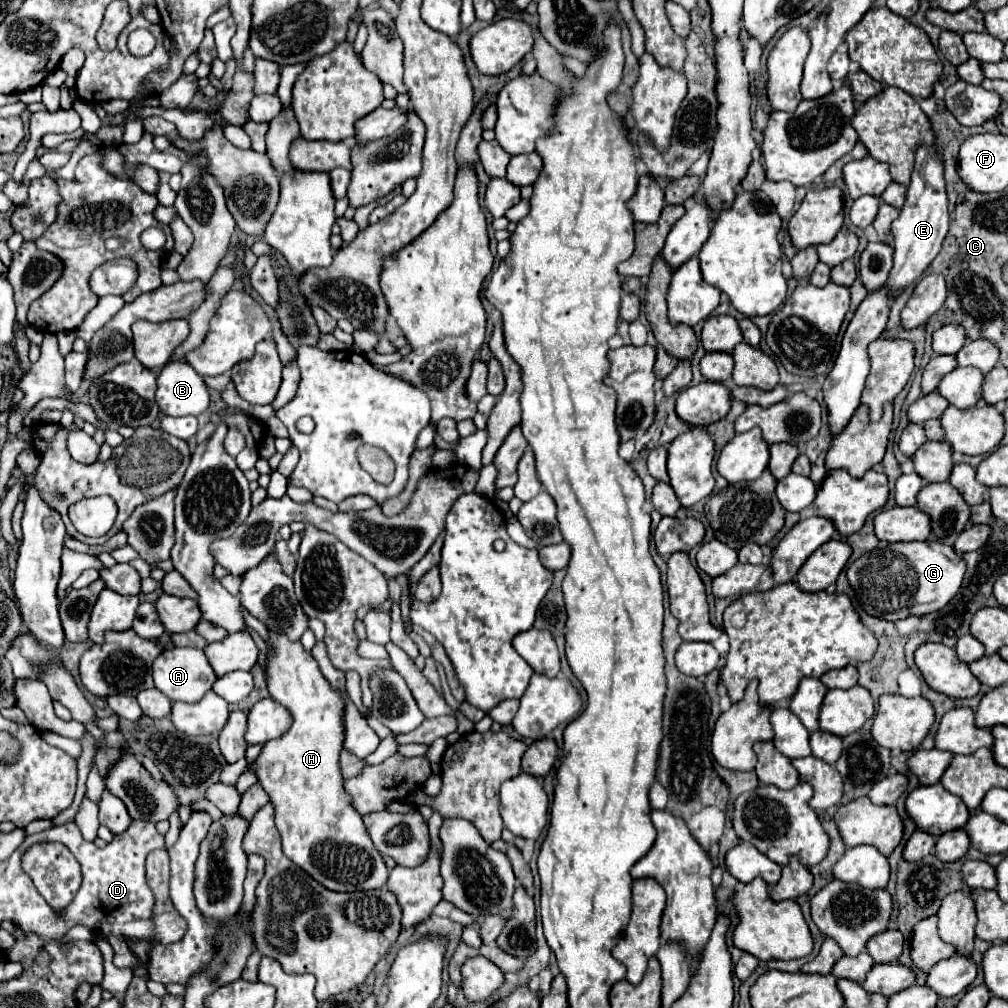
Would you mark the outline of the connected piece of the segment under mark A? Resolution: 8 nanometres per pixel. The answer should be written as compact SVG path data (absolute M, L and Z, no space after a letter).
M172 648L160 654L154 662L154 684L170 700L200 702L200 698L212 688L214 682L216 682L216 674L208 664L204 652L198 648Z

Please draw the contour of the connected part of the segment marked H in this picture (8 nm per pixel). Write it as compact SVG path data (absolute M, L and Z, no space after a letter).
M268 632L268 640L270 640L270 648L266 650L268 690L274 700L278 700L292 712L294 722L284 736L264 744L264 752L256 758L256 762L250 762L248 768L256 774L258 782L262 784L262 788L268 792L270 800L276 806L276 826L282 834L282 850L294 864L298 864L306 874L310 874L316 882L320 882L328 890L354 892L354 890L382 888L386 886L388 880L386 864L380 852L374 848L370 836L366 834L362 818L360 814L356 814L356 808L352 806L352 798L348 798L348 792L344 790L344 778L338 762L340 752L344 748L342 746L344 698L320 674L316 660L312 660L312 654L304 650L300 642L292 642L288 640L288 636L280 632Z

